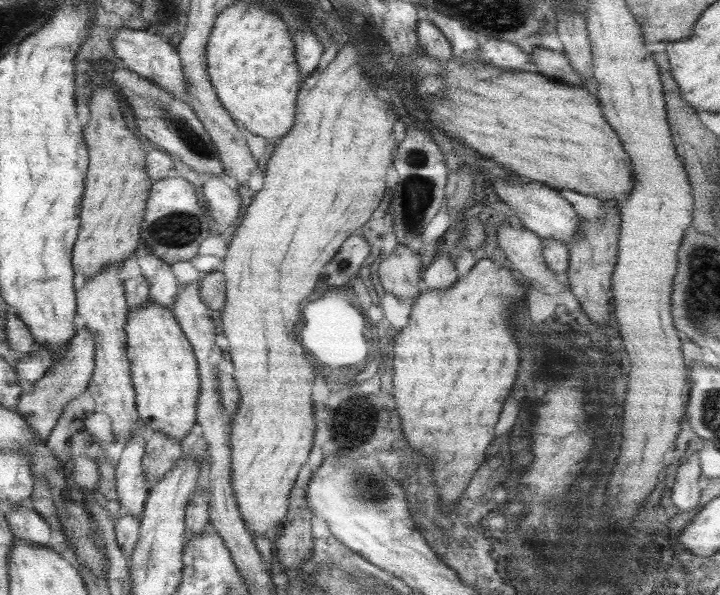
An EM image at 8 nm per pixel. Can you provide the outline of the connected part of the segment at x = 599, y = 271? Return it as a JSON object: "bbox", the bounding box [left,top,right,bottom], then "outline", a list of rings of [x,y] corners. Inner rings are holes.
{"bbox":[564,202,620,328],"outline":[[[603,202],[596,221],[581,218],[576,229],[568,242],[568,264],[564,276],[566,288],[579,302],[580,311],[586,314],[586,318],[598,328],[605,328],[609,321],[608,292],[611,288],[611,276],[615,267],[618,249],[618,230],[620,217],[613,207],[614,202]]]}

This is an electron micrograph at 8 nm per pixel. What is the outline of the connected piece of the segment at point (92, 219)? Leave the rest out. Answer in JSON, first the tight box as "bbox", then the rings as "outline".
{"bbox":[71,86,152,278],"outline":[[[112,86],[95,87],[93,96],[90,95],[88,100],[89,122],[82,131],[88,163],[71,265],[73,271],[79,271],[84,278],[95,277],[103,267],[123,263],[134,255],[134,250],[140,243],[140,222],[152,183],[144,171],[144,150],[133,131],[125,125],[117,97],[119,94]]]}

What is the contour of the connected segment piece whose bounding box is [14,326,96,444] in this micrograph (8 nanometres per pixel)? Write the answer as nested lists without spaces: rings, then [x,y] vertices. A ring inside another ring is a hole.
[[[78,326],[74,336],[66,344],[66,349],[54,355],[54,360],[45,374],[35,381],[29,390],[21,391],[21,396],[17,398],[17,407],[14,410],[21,415],[21,418],[24,418],[32,435],[40,444],[46,442],[47,436],[67,402],[77,399],[86,391],[94,367],[95,345],[93,334],[89,332],[89,329]]]

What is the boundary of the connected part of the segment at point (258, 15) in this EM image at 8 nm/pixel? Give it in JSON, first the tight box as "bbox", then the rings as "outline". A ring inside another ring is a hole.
{"bbox":[205,4,299,141],"outline":[[[233,4],[215,15],[205,45],[206,73],[217,100],[249,134],[276,141],[289,130],[299,90],[291,38],[279,16]]]}

